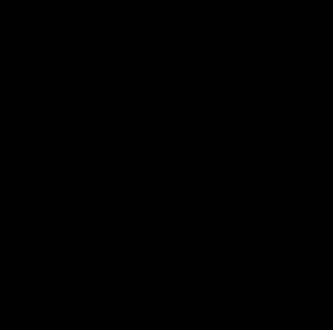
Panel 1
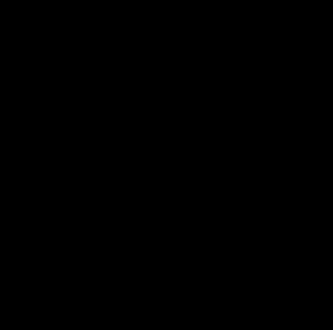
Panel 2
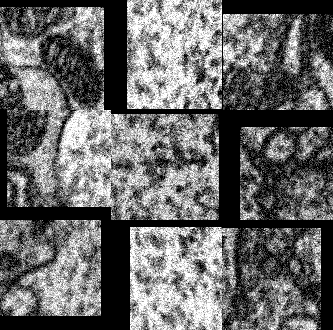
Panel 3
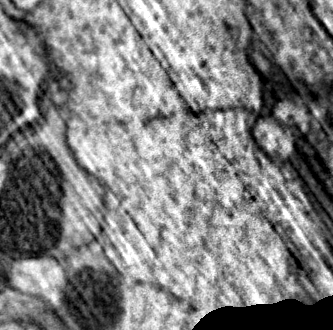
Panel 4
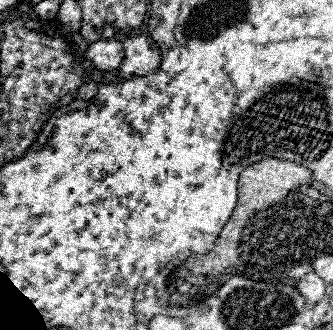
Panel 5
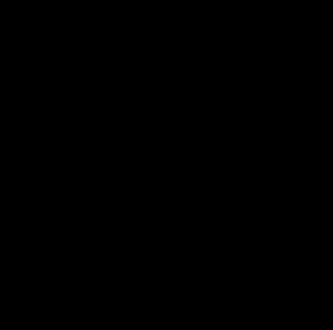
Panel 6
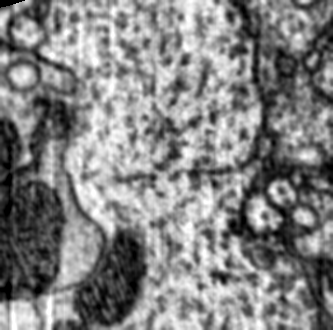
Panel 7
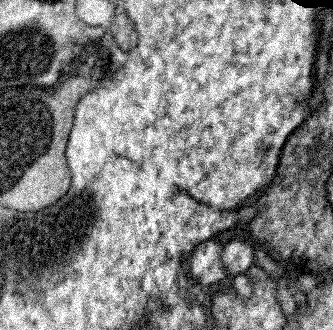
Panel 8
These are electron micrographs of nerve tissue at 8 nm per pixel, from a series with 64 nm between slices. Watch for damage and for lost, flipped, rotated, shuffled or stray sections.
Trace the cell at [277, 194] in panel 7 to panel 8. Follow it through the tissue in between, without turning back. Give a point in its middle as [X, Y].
[236, 256]

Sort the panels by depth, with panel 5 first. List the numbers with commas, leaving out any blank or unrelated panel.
5, 8, 7, 3, 4

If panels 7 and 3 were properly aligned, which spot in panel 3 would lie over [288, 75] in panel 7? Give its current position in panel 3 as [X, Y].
[269, 252]

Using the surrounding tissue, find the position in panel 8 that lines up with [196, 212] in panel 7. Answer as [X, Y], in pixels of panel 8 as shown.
[158, 221]

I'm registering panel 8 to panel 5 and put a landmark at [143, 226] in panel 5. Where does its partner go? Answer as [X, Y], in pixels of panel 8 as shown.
[150, 105]

